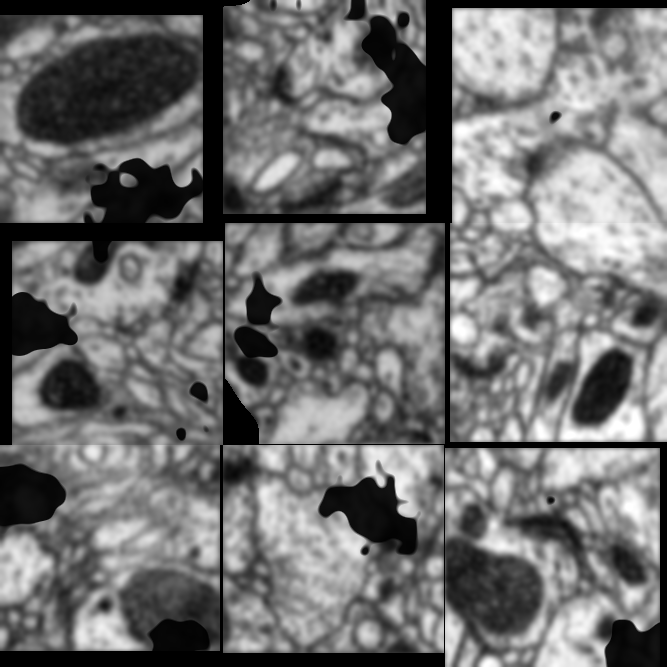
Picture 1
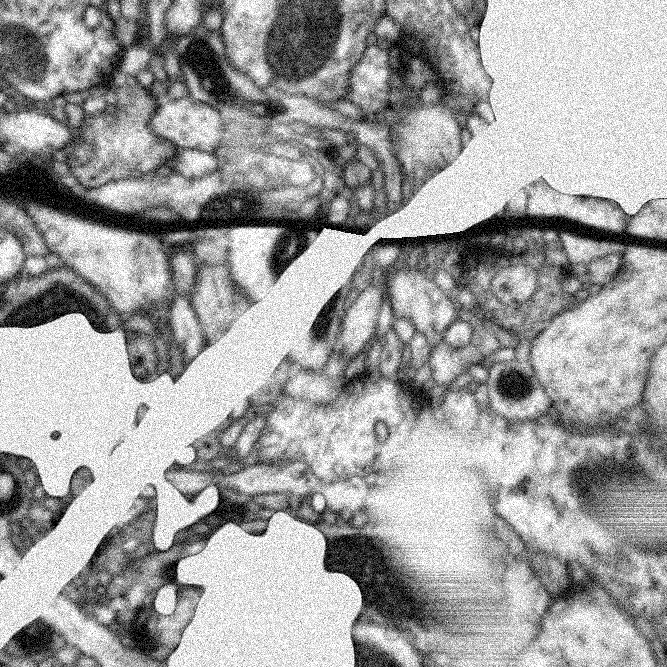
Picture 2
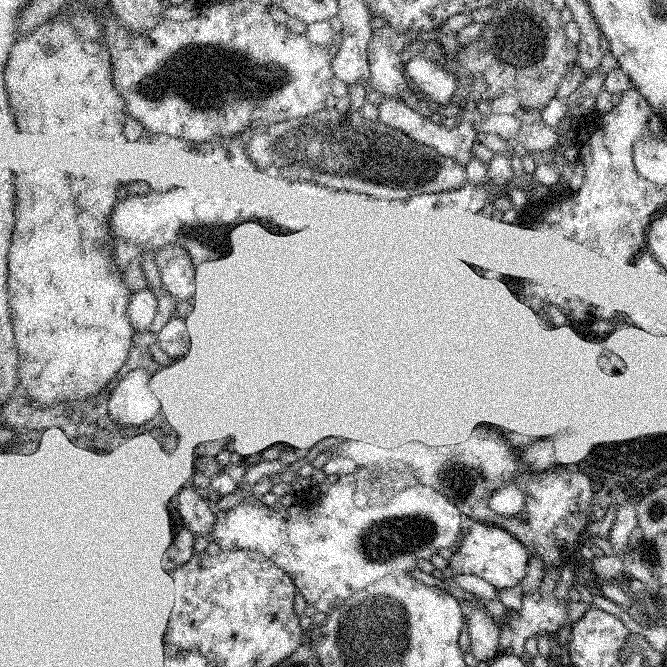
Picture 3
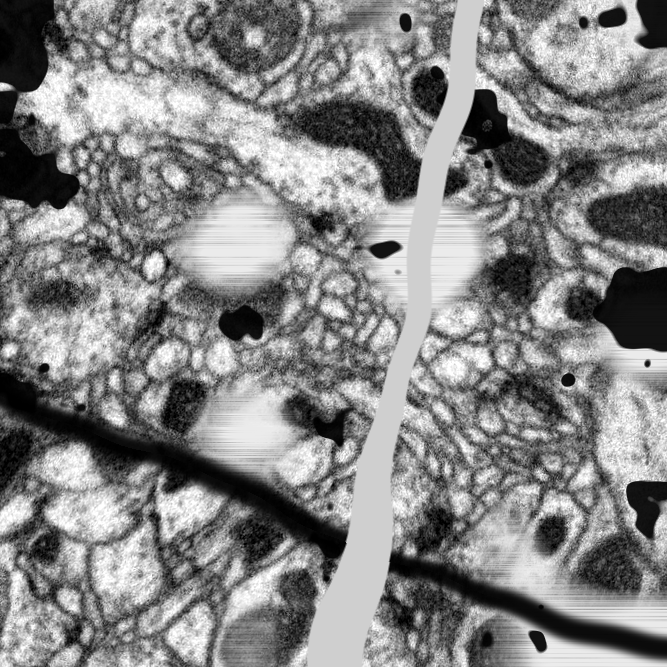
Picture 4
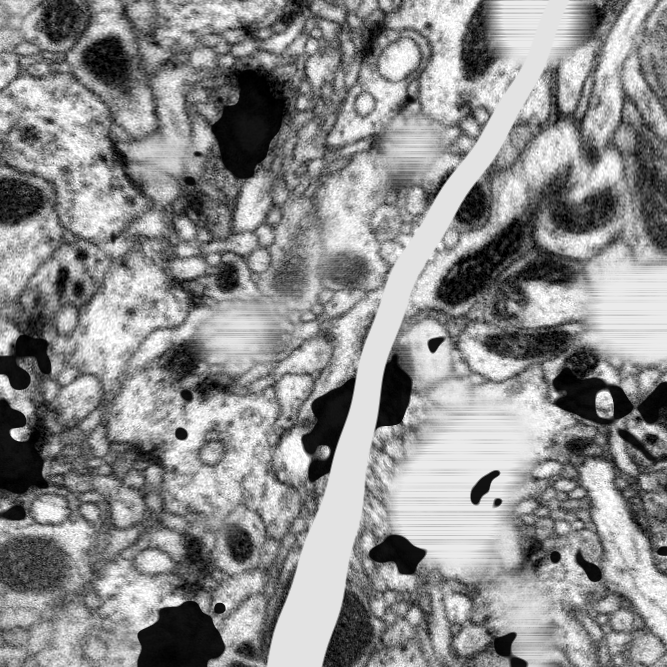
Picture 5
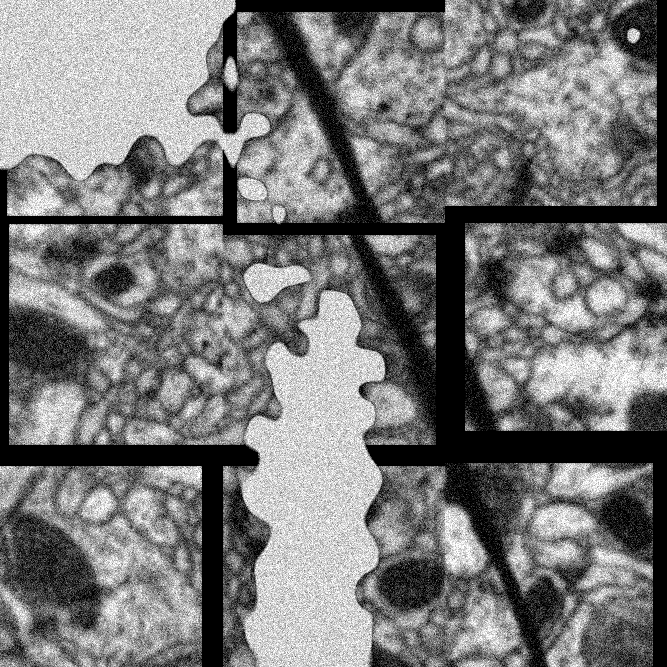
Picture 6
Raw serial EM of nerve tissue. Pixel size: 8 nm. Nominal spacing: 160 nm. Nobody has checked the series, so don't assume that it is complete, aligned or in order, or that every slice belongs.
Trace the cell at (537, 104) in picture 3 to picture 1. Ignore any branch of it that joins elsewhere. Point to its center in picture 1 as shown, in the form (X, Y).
(256, 146)

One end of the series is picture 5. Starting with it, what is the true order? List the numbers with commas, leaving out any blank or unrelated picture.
5, 6, 4, 2, 1, 3

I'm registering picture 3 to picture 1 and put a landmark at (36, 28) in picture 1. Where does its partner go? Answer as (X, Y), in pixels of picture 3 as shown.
(261, 1)

